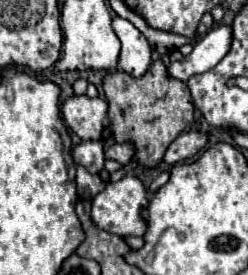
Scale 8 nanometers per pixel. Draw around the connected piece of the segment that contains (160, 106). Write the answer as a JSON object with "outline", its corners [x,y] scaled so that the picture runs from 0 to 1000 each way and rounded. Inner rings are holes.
{"outline":[[[625,218],[609,247],[569,276],[536,284],[496,255],[423,269],[415,335],[440,378],[440,465],[456,502],[496,524],[528,509],[544,524],[544,582],[577,604],[633,604],[673,531],[778,451],[778,371],[746,298],[681,284],[657,218]]]}

